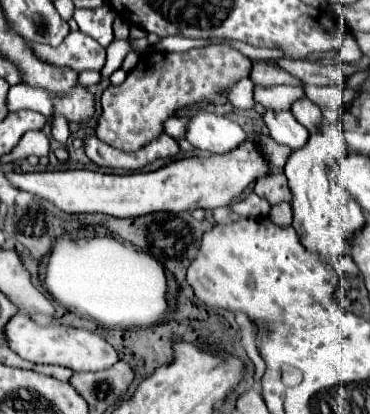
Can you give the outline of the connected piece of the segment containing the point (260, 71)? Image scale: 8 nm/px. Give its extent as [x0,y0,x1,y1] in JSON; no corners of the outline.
[248,61,302,85]

